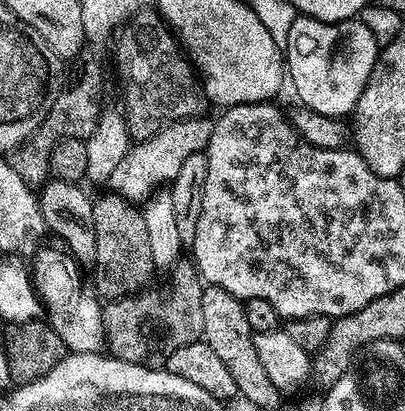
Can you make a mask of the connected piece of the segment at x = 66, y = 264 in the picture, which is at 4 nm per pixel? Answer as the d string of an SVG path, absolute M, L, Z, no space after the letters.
M42 246L36 250L31 259L30 271L36 294L44 307L51 328L62 338L65 347L71 353L99 353L106 344L104 323L101 317L94 316L90 324L82 318L75 318L84 300L81 265L79 261L73 259L70 252L56 248Z

